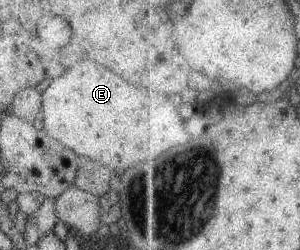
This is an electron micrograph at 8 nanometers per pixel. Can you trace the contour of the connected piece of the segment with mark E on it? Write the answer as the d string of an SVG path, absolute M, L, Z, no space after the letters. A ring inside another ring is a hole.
M83 60L68 67L59 77L53 78L47 87L41 87L41 118L43 129L55 141L74 151L76 155L85 155L87 159L98 164L121 171L146 159L153 159L175 145L183 145L189 141L189 133L185 129L184 118L177 111L177 99L170 98L158 91L147 88L139 89L109 69L97 63Z

